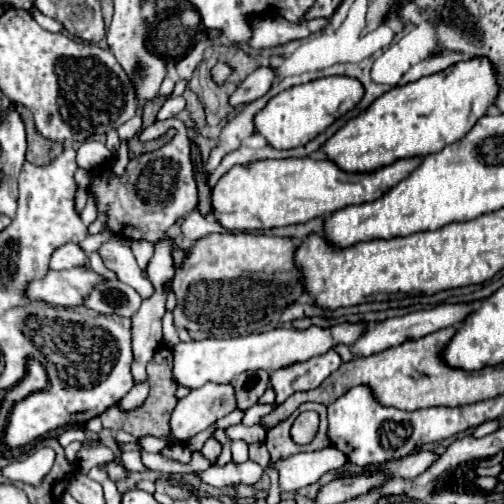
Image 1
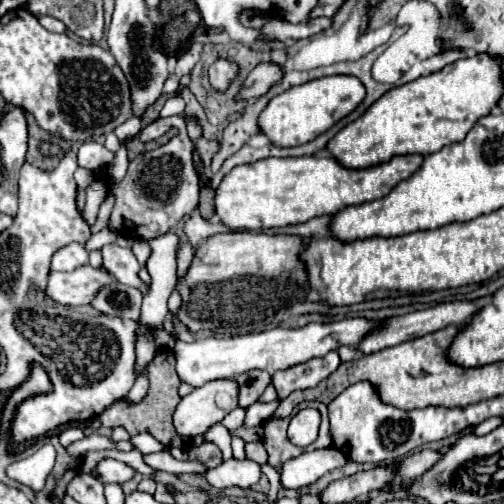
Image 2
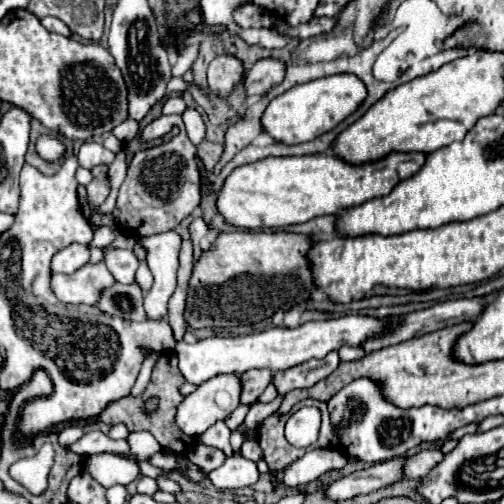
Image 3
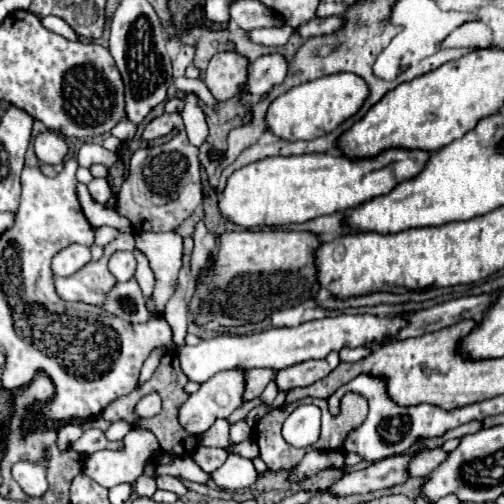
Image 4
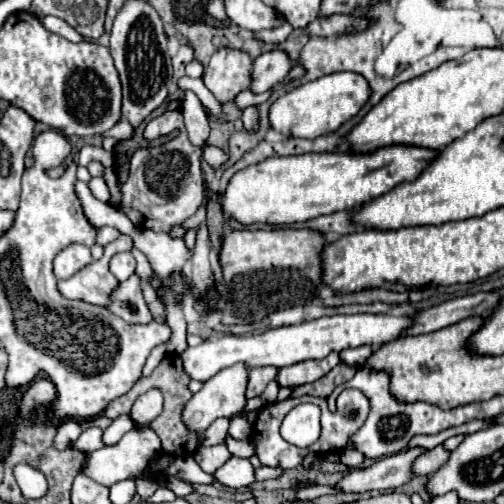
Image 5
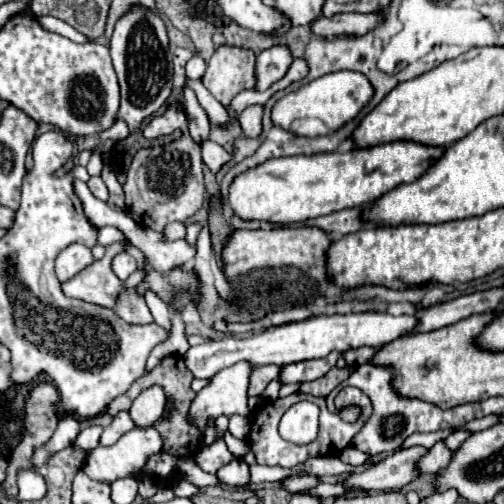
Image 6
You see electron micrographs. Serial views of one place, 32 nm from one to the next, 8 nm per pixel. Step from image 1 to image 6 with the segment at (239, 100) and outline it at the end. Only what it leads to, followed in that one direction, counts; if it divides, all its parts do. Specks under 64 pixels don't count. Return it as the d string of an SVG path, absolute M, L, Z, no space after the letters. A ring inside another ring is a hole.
M276 44L266 48L256 58L256 90L266 90L278 82L292 64L292 52L286 44Z

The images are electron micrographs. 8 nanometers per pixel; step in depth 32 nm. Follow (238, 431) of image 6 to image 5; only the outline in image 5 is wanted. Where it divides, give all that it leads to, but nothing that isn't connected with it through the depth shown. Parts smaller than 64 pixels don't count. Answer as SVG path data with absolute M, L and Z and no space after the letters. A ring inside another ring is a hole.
M234 416L234 418L230 418L230 436L232 438L236 438L236 440L246 440L248 436L250 436L250 432L252 432L252 426L250 426L250 422L244 418L244 416Z

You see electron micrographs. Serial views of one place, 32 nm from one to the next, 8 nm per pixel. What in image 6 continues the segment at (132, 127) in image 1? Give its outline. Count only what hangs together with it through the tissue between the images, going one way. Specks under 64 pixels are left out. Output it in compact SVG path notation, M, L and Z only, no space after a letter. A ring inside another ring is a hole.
M116 120L116 122L112 124L112 128L100 132L98 138L100 138L102 142L106 142L106 140L124 140L128 134L130 134L130 132L128 132L126 122L124 122L124 120Z

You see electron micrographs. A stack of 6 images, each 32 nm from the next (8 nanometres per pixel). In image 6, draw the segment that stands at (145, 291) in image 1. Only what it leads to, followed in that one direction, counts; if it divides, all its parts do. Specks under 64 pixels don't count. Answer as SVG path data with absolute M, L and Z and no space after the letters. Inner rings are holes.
M126 252L118 254L118 256L114 258L114 262L112 262L112 270L114 270L116 276L122 278L122 280L126 280L136 268L138 268L136 260L134 260L130 254L126 254Z

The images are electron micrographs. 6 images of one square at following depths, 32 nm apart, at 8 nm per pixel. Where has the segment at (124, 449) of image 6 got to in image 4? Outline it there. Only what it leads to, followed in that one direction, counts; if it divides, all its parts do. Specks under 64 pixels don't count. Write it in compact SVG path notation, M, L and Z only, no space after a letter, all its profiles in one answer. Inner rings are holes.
M132 428L118 450L98 450L84 462L84 474L98 484L112 488L120 482L134 482L142 476L144 466L160 452L160 444L152 432Z

